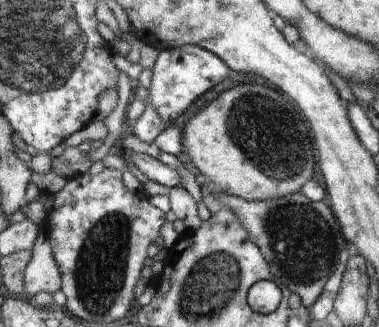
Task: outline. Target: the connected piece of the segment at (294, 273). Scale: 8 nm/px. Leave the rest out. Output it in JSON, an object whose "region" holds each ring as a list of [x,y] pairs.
{"region":[[[300,192],[264,201],[246,201],[232,194],[219,193],[217,199],[235,213],[246,227],[247,234],[265,255],[273,271],[274,282],[285,285],[289,292],[301,298],[302,308],[311,309],[319,299],[329,277],[339,264],[339,253],[350,243],[342,235],[342,228],[326,200],[313,202]]]}

